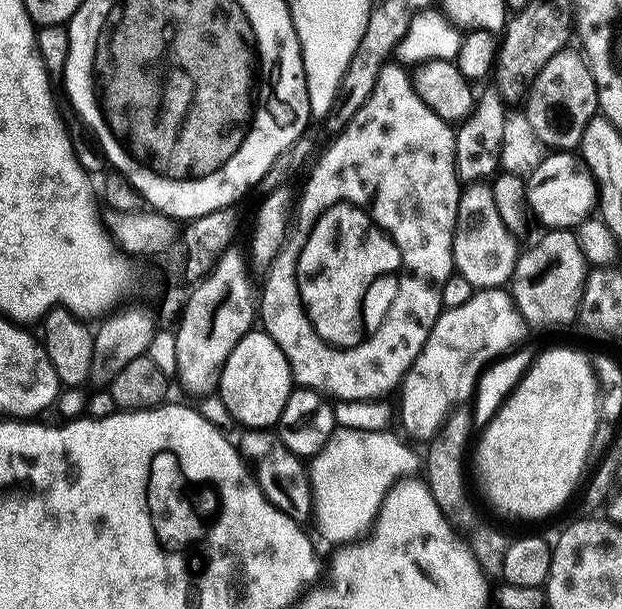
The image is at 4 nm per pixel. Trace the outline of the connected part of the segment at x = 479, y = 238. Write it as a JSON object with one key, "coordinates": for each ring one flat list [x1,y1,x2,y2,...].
{"coordinates":[[471,184,461,193,453,229,453,265,474,288,504,287,513,277,519,257,518,239,503,224,495,208,493,188,489,184]]}

